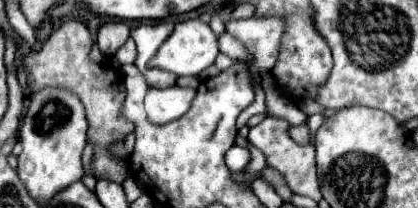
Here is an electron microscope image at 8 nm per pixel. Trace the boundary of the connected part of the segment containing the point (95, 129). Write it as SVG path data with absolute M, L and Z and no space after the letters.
M71 20L55 30L39 52L29 52L23 58L23 68L27 70L27 84L31 92L37 92L45 86L57 86L77 94L87 112L87 142L93 145L93 170L99 178L109 178L121 184L129 176L129 168L125 166L125 162L111 154L111 144L123 142L127 134L135 132L135 124L121 118L121 106L125 100L123 70L117 70L117 66L113 66L109 60L105 60L103 64L93 62L89 58L91 46L93 40L89 28L83 22Z

